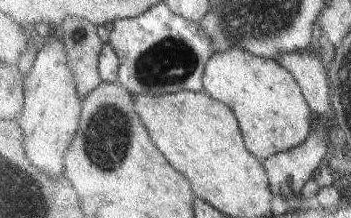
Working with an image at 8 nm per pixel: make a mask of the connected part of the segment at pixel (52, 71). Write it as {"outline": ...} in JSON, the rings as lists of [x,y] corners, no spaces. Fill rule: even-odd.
{"outline":[[[54,34],[45,40],[33,70],[25,78],[27,104],[25,114],[21,116],[21,128],[25,132],[25,150],[31,162],[49,172],[53,178],[63,176],[63,154],[75,140],[81,120],[82,96],[78,91],[76,78],[68,57],[66,44]]]}

